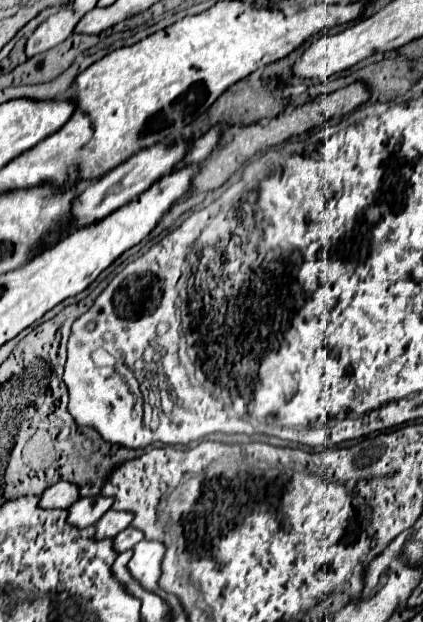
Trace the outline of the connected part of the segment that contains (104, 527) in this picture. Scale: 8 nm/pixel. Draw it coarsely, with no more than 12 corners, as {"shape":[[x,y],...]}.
{"shape":[[108,510],[96,522],[94,540],[114,538],[128,528],[130,512]]}

